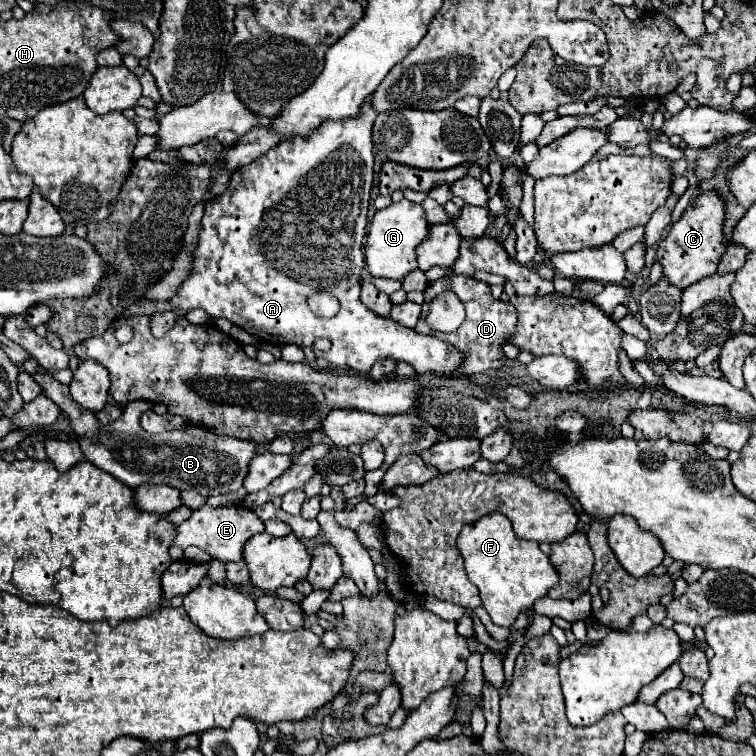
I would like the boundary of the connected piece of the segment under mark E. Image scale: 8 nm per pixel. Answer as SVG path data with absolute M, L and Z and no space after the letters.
M237 504L237 506L219 506L219 508L211 508L211 506L203 506L199 510L193 512L193 516L189 520L185 520L183 524L177 526L177 538L175 538L175 546L179 548L187 548L187 546L197 546L205 552L211 554L213 560L221 560L221 562L237 562L243 558L243 546L245 542L259 534L265 532L263 522L259 520L259 516L251 510L247 510L245 506Z

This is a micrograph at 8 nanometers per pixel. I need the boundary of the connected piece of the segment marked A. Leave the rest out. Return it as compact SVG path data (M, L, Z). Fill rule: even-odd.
M369 98L361 110L357 120L327 122L305 140L289 140L267 150L253 164L235 170L223 194L205 200L199 238L191 252L191 272L169 298L169 304L173 312L201 308L211 318L225 318L261 342L275 346L295 344L299 348L313 348L317 338L327 338L331 348L327 352L317 350L315 356L325 358L333 366L351 368L361 376L367 376L375 362L391 358L393 362L407 362L419 376L463 378L461 368L465 354L461 350L431 334L419 334L413 328L397 324L395 320L389 320L389 316L377 316L359 298L365 268L363 246L367 236L367 206L373 186L371 126L375 112ZM317 290L327 290L339 300L339 312L329 320L319 318L307 306L309 296Z

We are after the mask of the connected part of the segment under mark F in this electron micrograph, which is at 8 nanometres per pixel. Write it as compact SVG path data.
M497 512L477 520L473 526L465 526L457 538L457 548L469 580L479 588L483 606L497 626L509 628L523 610L531 608L537 598L547 596L549 588L559 582L557 570L549 562L549 556L539 550L539 544L517 538L509 518Z

